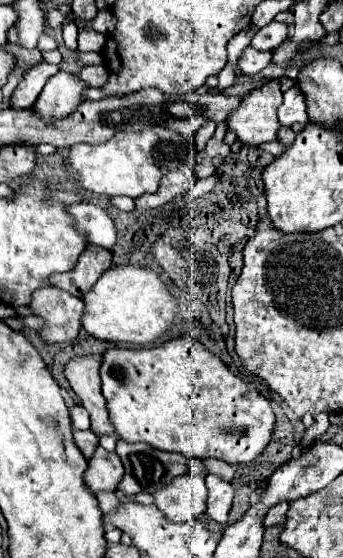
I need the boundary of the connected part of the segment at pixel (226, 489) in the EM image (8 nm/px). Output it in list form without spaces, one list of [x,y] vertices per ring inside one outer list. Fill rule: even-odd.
[[[208,474],[204,478],[206,488],[208,488],[208,500],[206,500],[206,514],[220,524],[226,524],[228,520],[228,512],[232,506],[232,498],[234,498],[234,488],[230,482],[220,480],[214,474]]]

